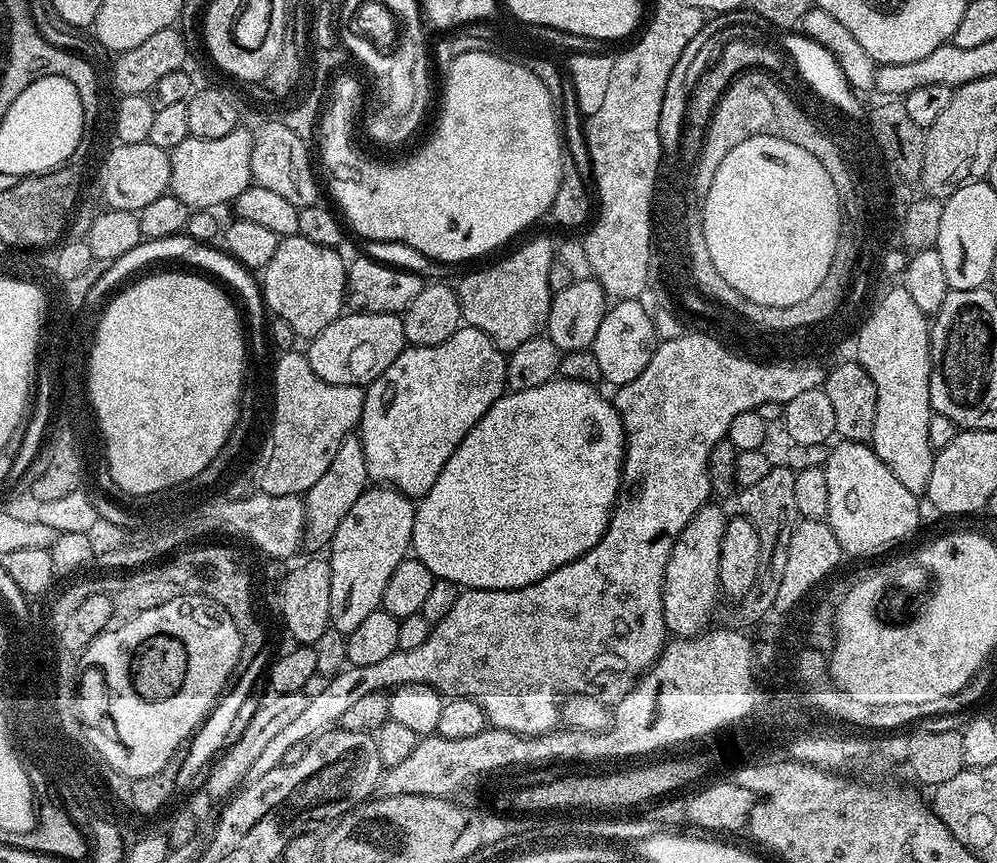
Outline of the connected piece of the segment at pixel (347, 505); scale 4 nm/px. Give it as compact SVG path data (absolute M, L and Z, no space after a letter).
M359 435L347 436L342 446L338 446L338 454L334 454L326 474L322 474L322 478L318 478L318 482L314 482L314 486L310 486L310 490L302 497L305 512L304 539L307 547L323 549L335 534L342 518L349 513L354 502L357 502L359 496L369 487L370 477L366 466L366 454Z

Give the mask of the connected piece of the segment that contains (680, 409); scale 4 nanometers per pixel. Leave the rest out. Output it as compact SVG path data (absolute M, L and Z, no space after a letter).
M688 330L669 340L660 340L650 362L646 362L646 370L642 370L642 374L638 374L638 378L634 378L634 382L619 385L615 389L616 412L624 427L624 469L620 475L620 494L616 497L615 506L612 507L612 517L608 523L608 529L586 555L578 557L577 560L566 566L555 568L553 572L546 574L546 578L525 588L515 588L514 590L470 588L461 591L460 597L454 602L454 607L450 609L450 614L446 614L446 618L433 623L432 633L426 638L426 642L422 642L422 646L417 646L414 650L398 650L370 666L353 664L341 668L340 673L324 682L324 685L316 693L311 693L308 696L302 714L297 714L275 738L270 738L268 745L262 749L260 757L254 761L254 766L250 766L247 783L258 782L258 778L270 774L270 770L281 767L285 752L288 752L293 745L297 745L298 742L308 744L324 732L337 727L342 713L358 698L363 698L365 694L371 692L399 688L401 684L428 684L432 688L437 688L445 697L465 696L470 698L482 706L491 727L501 728L519 736L544 736L547 732L557 731L562 724L560 721L561 703L567 696L574 694L596 696L603 694L602 692L610 691L611 688L620 687L620 690L624 690L635 684L659 658L666 643L662 590L664 589L666 562L670 562L670 550L674 550L674 542L678 538L678 534L682 534L682 530L686 530L690 518L694 518L694 514L698 514L698 510L709 503L710 497L713 495L708 477L708 459L711 451L719 444L720 440L727 437L730 422L734 422L736 417L734 414L734 392L736 392L736 386L740 386L740 378L744 378L744 366L706 366L714 356L716 354L710 354L710 348L706 352L704 352L704 348L702 350L692 348L692 330Z

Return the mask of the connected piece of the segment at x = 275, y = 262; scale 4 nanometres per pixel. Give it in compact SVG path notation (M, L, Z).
M298 234L286 236L281 239L278 250L274 250L274 258L270 258L268 265L262 269L262 295L267 311L275 319L290 322L290 330L294 330L297 337L311 338L322 334L322 330L326 330L326 326L330 326L330 322L334 322L345 311L344 287L348 269L346 260L343 260L340 254L337 249L318 246L318 242L310 242Z

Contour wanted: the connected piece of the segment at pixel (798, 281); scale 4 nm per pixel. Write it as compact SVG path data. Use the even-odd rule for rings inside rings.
M751 136L746 138L718 166L709 194L706 196L704 206L704 237L706 250L710 250L710 258L714 267L723 278L743 294L750 302L758 302L763 306L794 306L794 302L802 302L802 298L810 298L819 284L826 280L826 270L834 267L838 260L838 238L840 232L841 210L838 193L834 190L834 182L830 174L826 174L826 166L814 158L814 154L807 152L795 139L782 136Z

